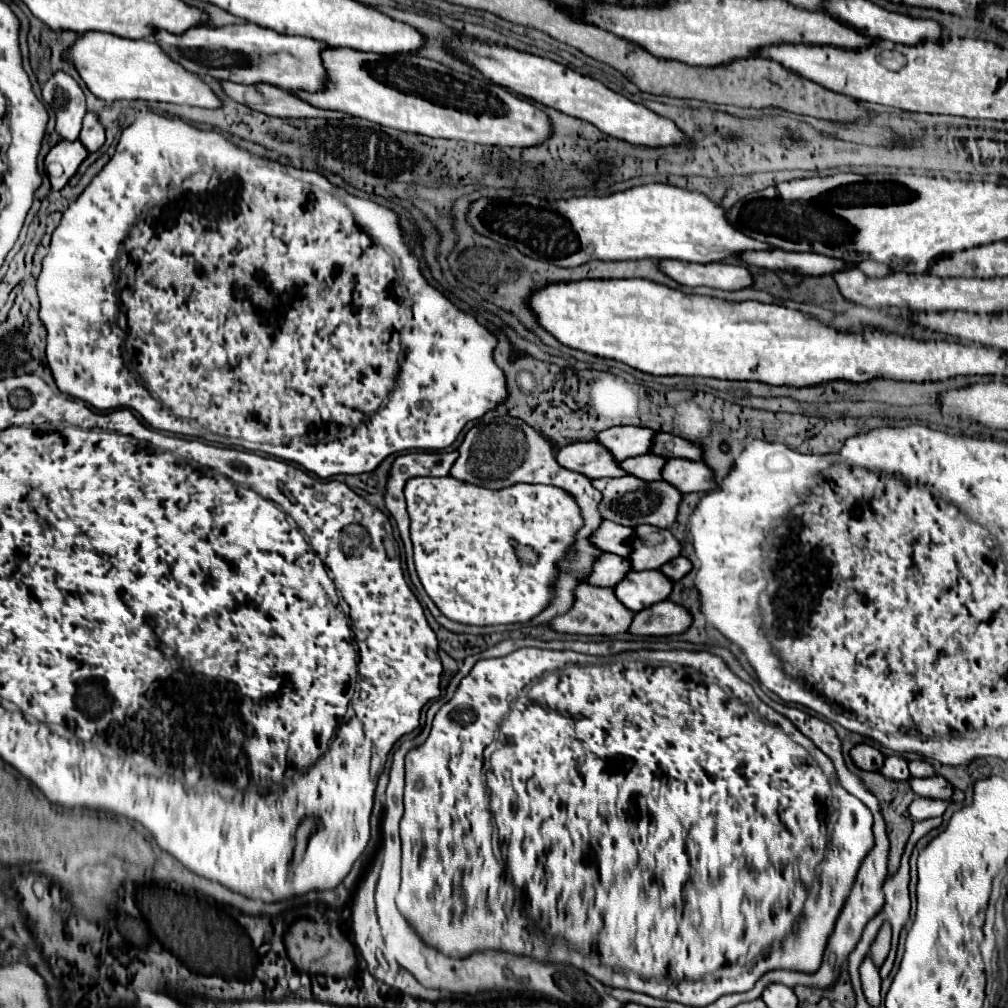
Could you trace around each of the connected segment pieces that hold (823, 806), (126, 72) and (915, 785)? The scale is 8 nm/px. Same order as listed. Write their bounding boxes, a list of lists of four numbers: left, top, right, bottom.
[[396,647,874,1007],[64,31,220,109],[910,775,954,799]]

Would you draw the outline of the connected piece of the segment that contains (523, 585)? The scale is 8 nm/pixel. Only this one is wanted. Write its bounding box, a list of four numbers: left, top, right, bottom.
[404,475,584,627]

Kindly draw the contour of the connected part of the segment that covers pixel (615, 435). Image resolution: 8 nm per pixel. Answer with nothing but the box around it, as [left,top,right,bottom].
[598,425,656,461]

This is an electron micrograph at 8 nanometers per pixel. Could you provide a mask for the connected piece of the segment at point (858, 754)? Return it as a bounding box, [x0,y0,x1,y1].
[850,743,884,771]

